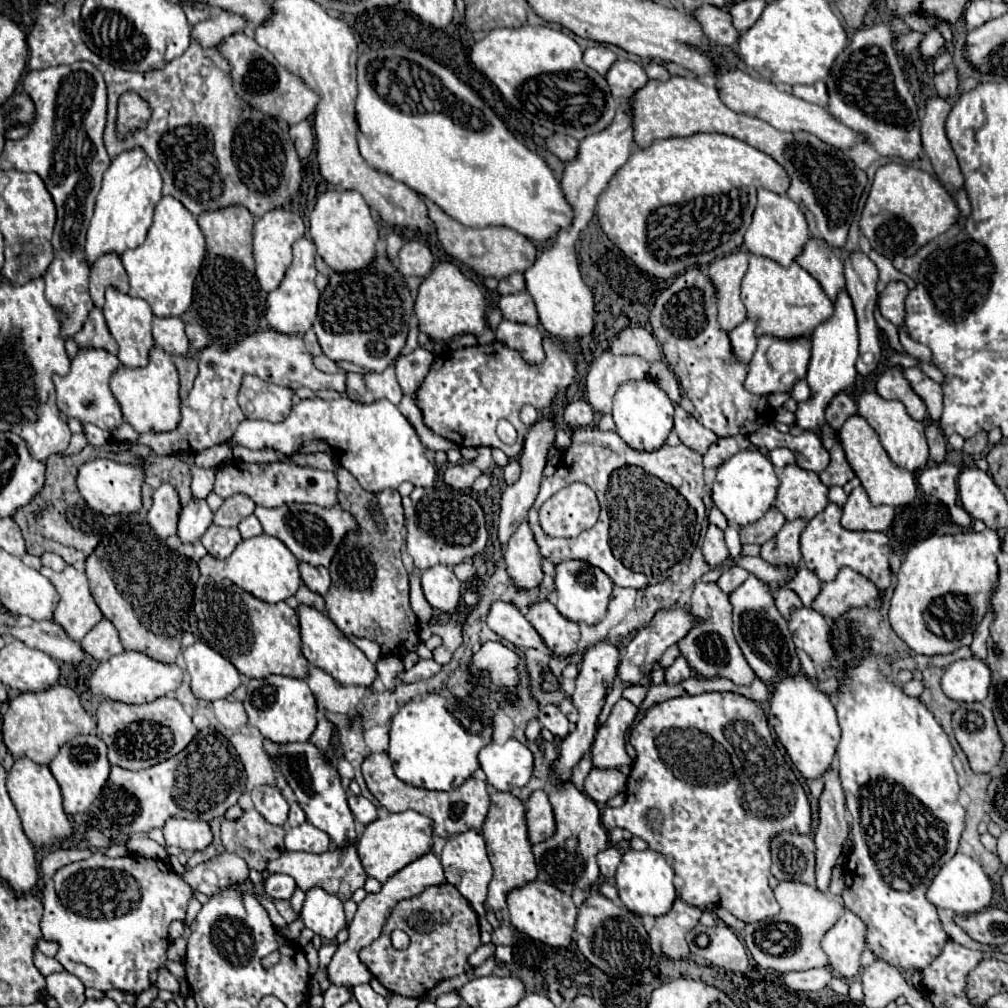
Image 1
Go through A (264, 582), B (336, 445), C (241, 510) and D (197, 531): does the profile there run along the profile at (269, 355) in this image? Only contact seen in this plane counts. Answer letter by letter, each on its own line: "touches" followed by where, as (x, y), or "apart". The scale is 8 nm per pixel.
A: apart
B: touches (235, 430)
C: apart
D: apart

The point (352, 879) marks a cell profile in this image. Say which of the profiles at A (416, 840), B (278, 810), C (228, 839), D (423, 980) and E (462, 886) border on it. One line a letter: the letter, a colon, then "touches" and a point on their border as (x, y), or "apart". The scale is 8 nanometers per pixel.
A: touches (360, 860)
B: apart
C: touches (273, 859)
D: apart
E: apart

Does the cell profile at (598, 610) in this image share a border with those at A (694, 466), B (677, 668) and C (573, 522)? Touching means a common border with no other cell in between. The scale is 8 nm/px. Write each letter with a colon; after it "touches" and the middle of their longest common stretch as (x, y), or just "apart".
A: touches (589, 564)
B: apart
C: apart

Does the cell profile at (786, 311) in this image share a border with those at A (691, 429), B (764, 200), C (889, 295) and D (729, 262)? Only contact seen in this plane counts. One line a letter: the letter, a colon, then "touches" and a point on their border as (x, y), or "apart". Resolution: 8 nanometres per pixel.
A: apart
B: touches (772, 259)
C: apart
D: touches (740, 287)

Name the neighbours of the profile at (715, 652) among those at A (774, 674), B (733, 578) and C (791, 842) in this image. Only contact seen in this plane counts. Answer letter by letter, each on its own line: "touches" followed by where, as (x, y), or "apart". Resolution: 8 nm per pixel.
A: touches (736, 639)
B: touches (721, 590)
C: apart

